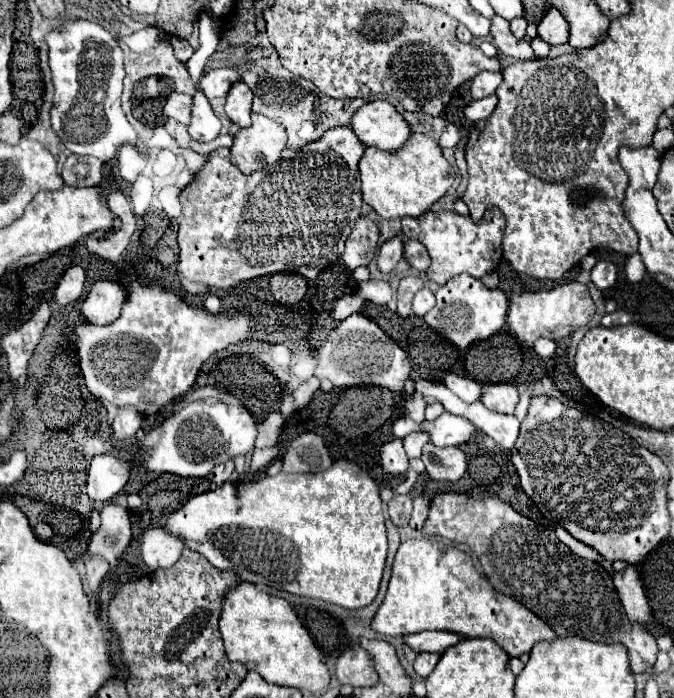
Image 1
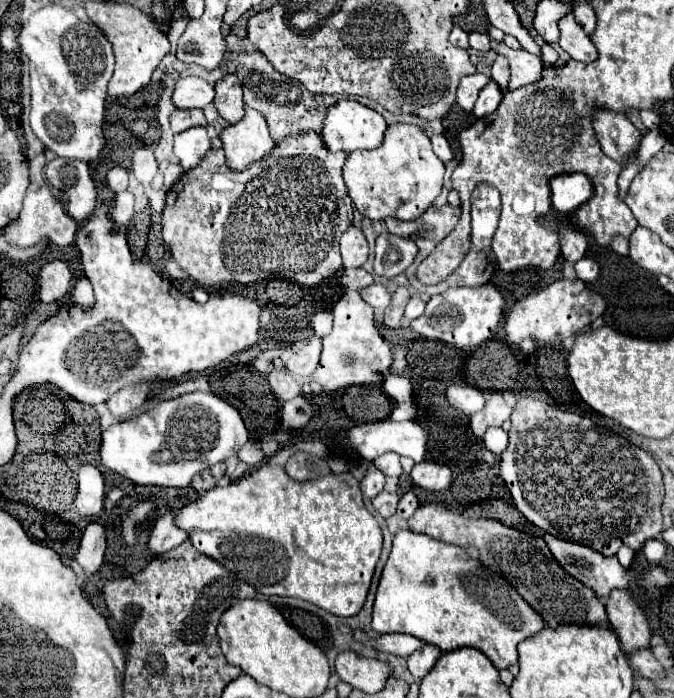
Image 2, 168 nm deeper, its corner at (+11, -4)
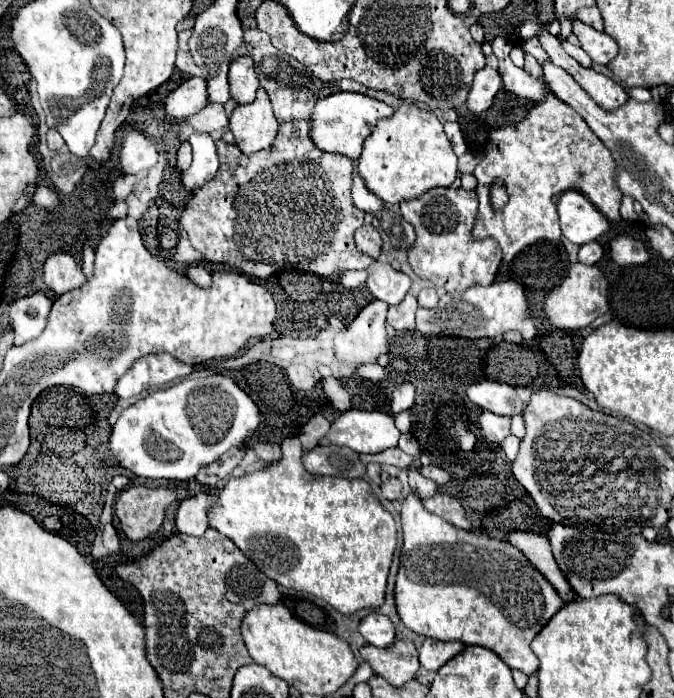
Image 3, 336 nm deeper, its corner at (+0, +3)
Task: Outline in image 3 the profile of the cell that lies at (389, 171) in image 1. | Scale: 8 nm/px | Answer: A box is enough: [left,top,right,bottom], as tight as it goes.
[358,103,456,205]

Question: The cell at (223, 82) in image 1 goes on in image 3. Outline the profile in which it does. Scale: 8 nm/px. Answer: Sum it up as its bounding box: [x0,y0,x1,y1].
[164,77,208,119]

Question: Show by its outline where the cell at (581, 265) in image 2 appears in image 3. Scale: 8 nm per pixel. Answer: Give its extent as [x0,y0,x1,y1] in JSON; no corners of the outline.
[578,241,604,265]

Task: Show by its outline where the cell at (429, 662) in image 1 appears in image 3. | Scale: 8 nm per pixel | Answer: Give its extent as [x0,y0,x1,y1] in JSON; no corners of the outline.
[420,639,464,673]

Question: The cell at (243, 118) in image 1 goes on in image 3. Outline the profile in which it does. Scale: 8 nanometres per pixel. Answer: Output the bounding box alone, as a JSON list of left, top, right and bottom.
[228,55,258,105]

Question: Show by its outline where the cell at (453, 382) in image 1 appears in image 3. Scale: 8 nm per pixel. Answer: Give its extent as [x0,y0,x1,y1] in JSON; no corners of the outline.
[466,381,522,415]

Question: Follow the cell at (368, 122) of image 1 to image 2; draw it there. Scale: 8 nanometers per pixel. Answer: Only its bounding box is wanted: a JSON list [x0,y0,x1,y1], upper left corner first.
[321,100,387,154]

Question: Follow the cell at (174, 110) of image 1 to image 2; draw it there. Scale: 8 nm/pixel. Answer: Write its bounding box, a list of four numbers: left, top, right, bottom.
[171,110,207,134]

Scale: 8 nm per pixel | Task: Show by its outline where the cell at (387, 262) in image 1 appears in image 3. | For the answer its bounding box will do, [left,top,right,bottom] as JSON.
[342,269,368,287]

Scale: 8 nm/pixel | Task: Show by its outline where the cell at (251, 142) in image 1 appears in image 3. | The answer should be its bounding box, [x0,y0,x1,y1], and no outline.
[230,87,280,155]

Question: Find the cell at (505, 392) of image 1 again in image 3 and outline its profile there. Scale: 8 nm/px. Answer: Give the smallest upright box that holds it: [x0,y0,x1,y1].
[478,411,510,443]

